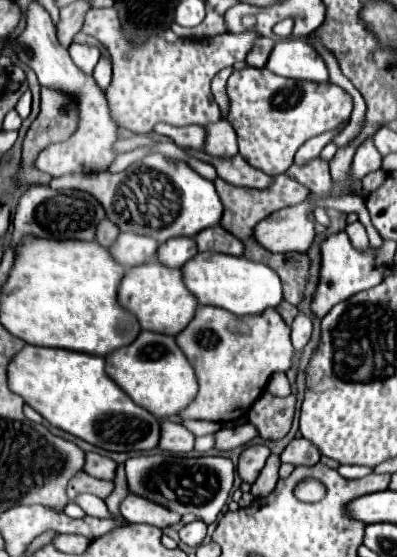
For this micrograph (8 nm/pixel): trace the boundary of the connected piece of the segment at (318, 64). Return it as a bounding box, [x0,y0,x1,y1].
[266,39,328,81]

